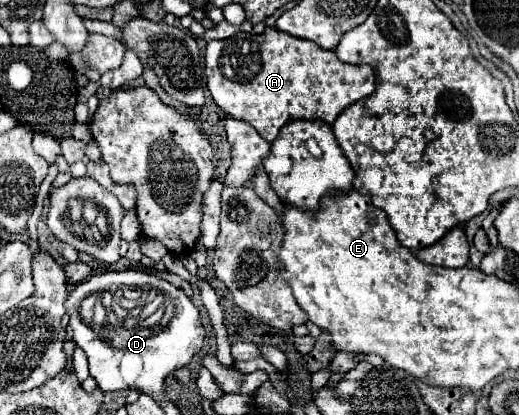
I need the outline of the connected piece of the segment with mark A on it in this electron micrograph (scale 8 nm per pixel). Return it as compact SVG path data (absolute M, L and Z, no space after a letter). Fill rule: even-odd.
M267 26L263 34L241 34L237 38L209 42L205 50L205 76L213 102L231 118L251 124L269 142L273 142L279 128L291 120L303 118L331 124L347 106L367 98L375 90L375 74L371 66L343 64L333 50L323 50L311 40L299 40L271 26Z

